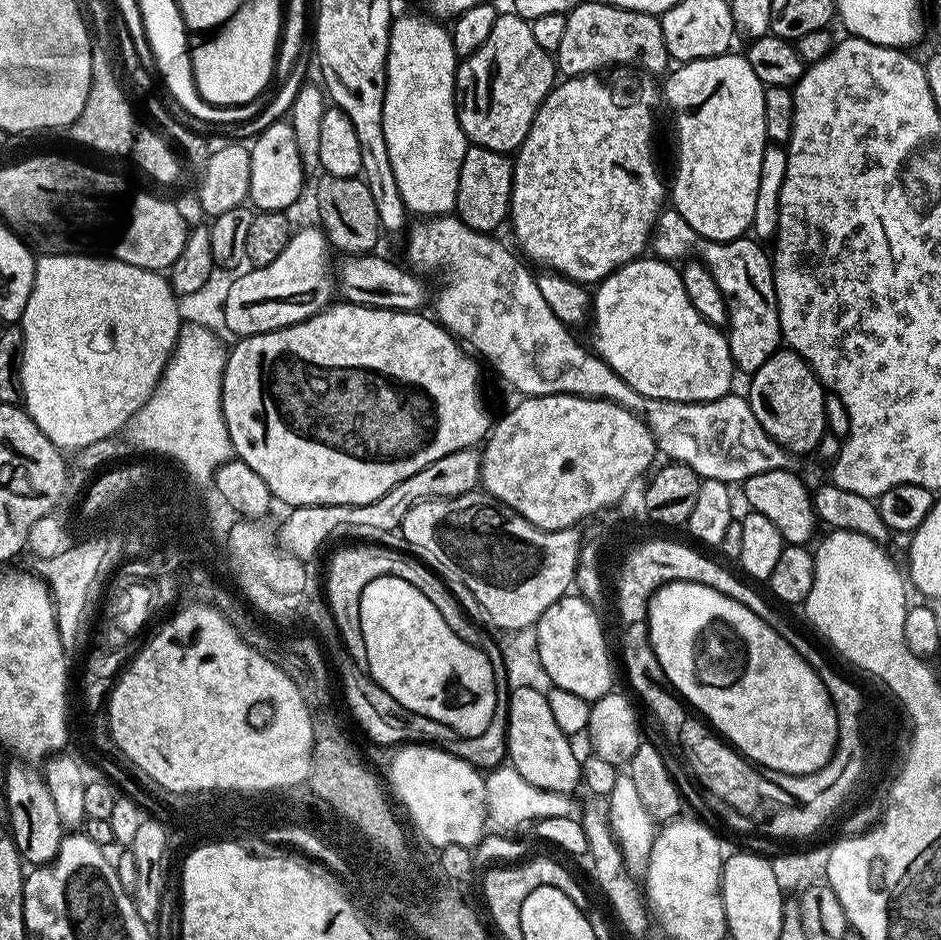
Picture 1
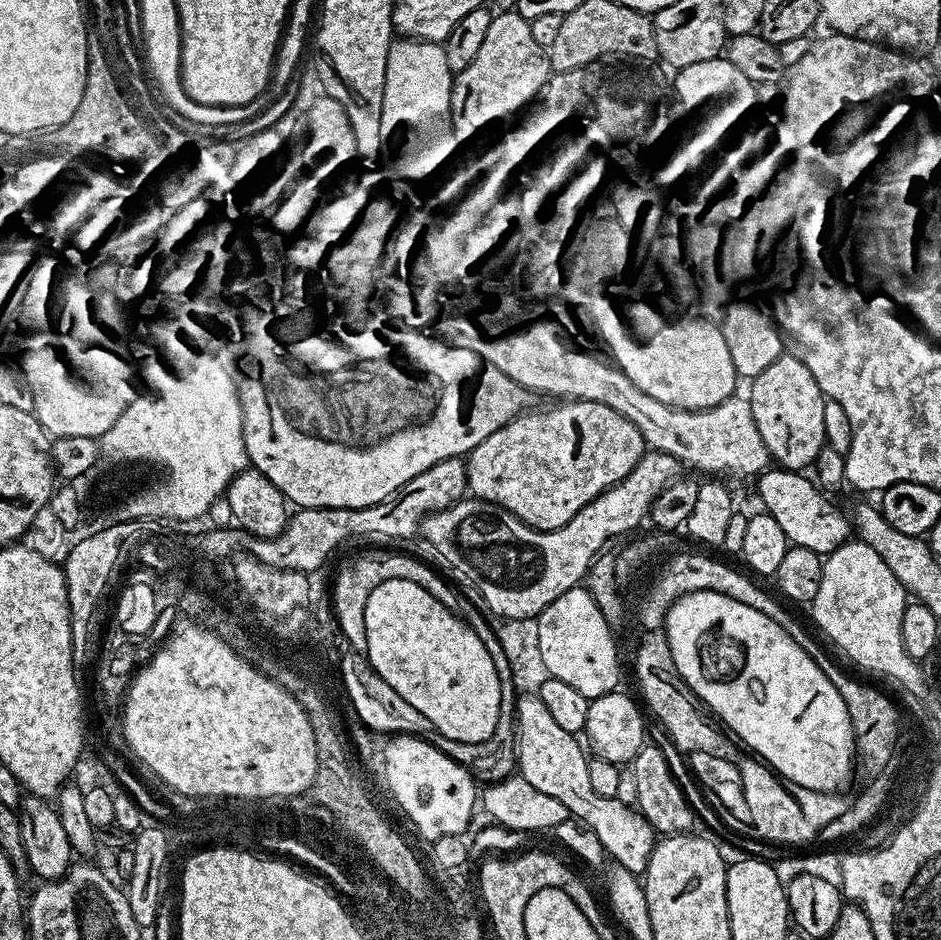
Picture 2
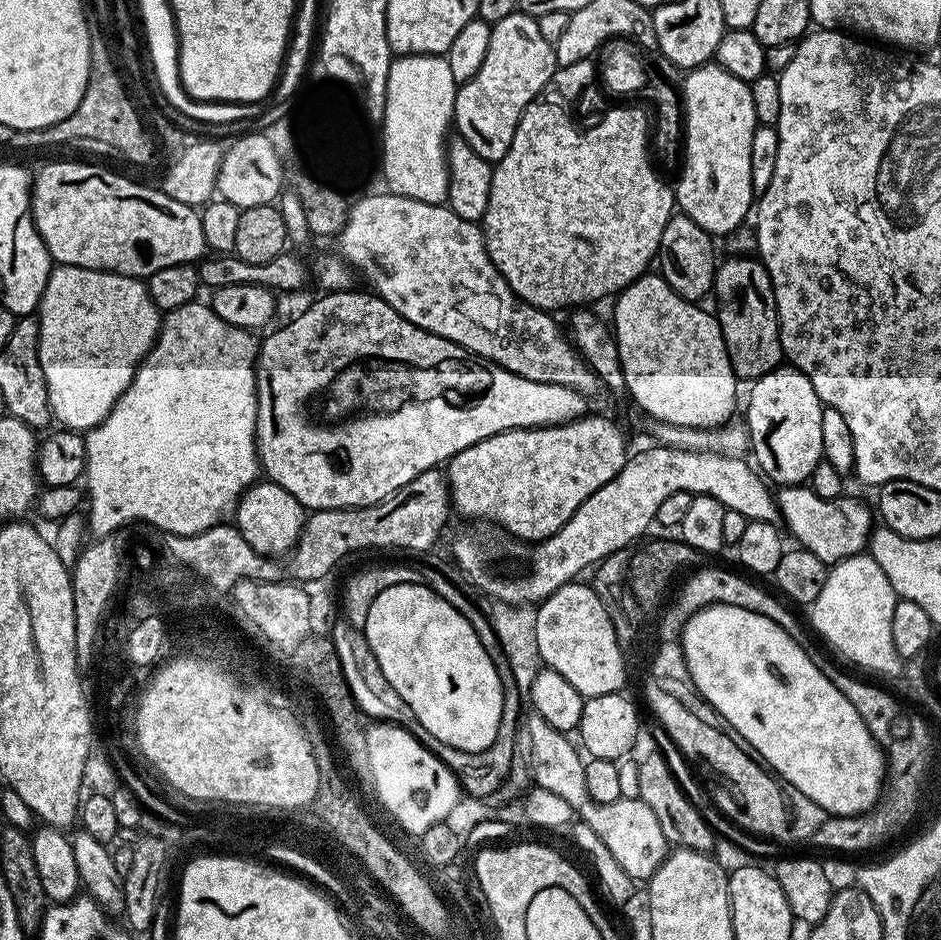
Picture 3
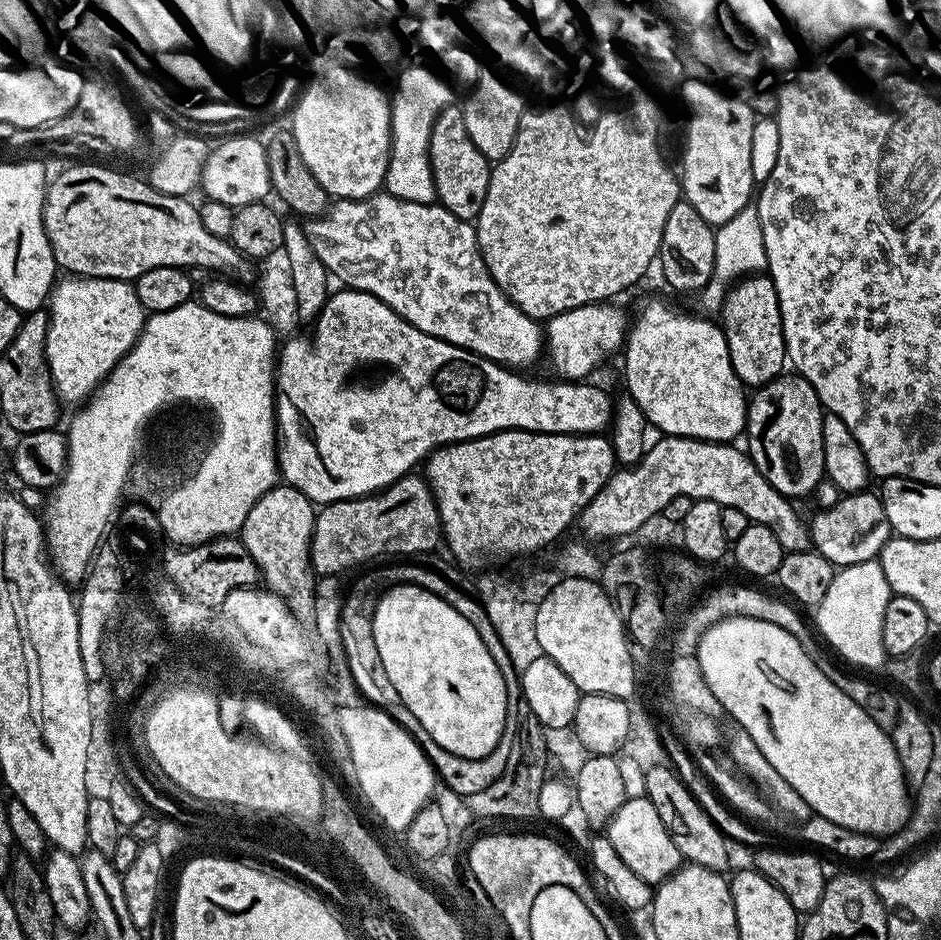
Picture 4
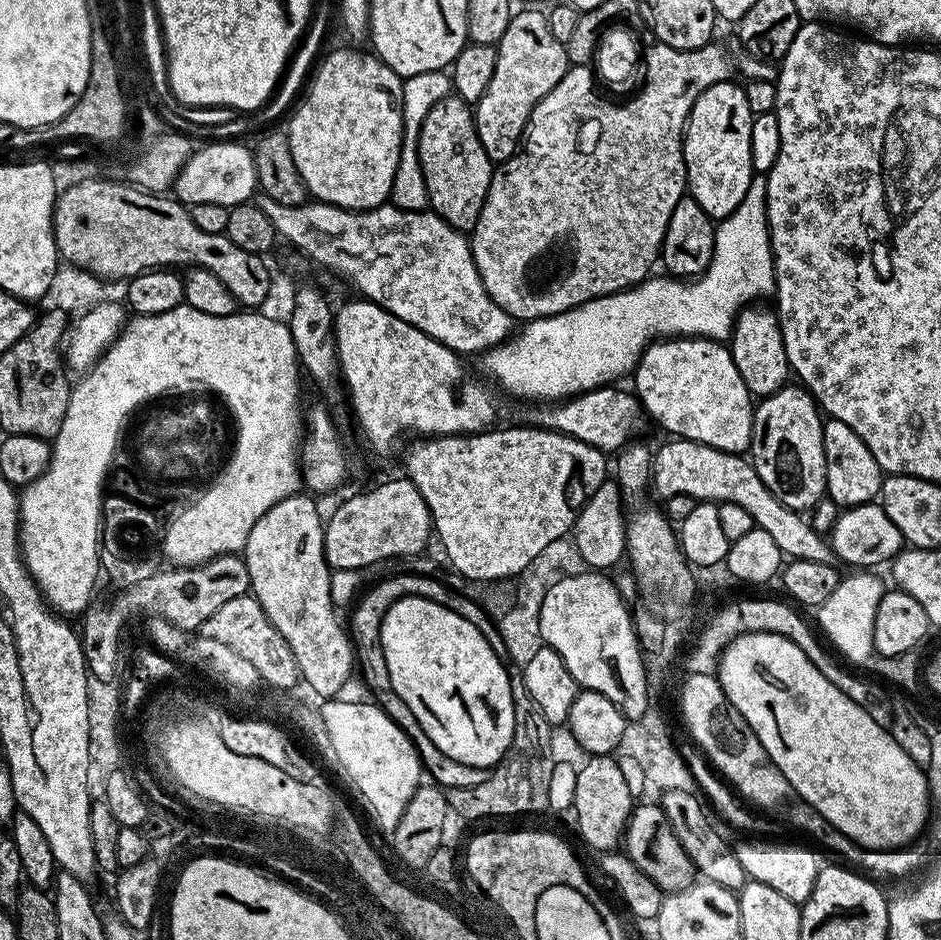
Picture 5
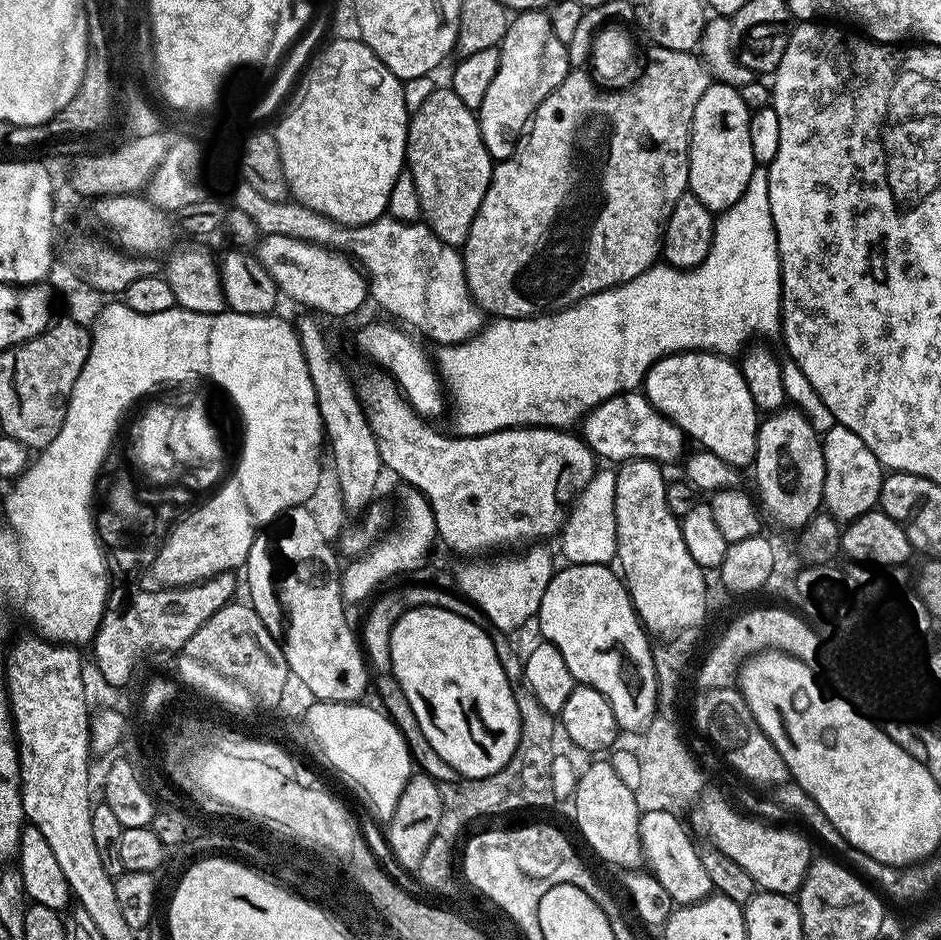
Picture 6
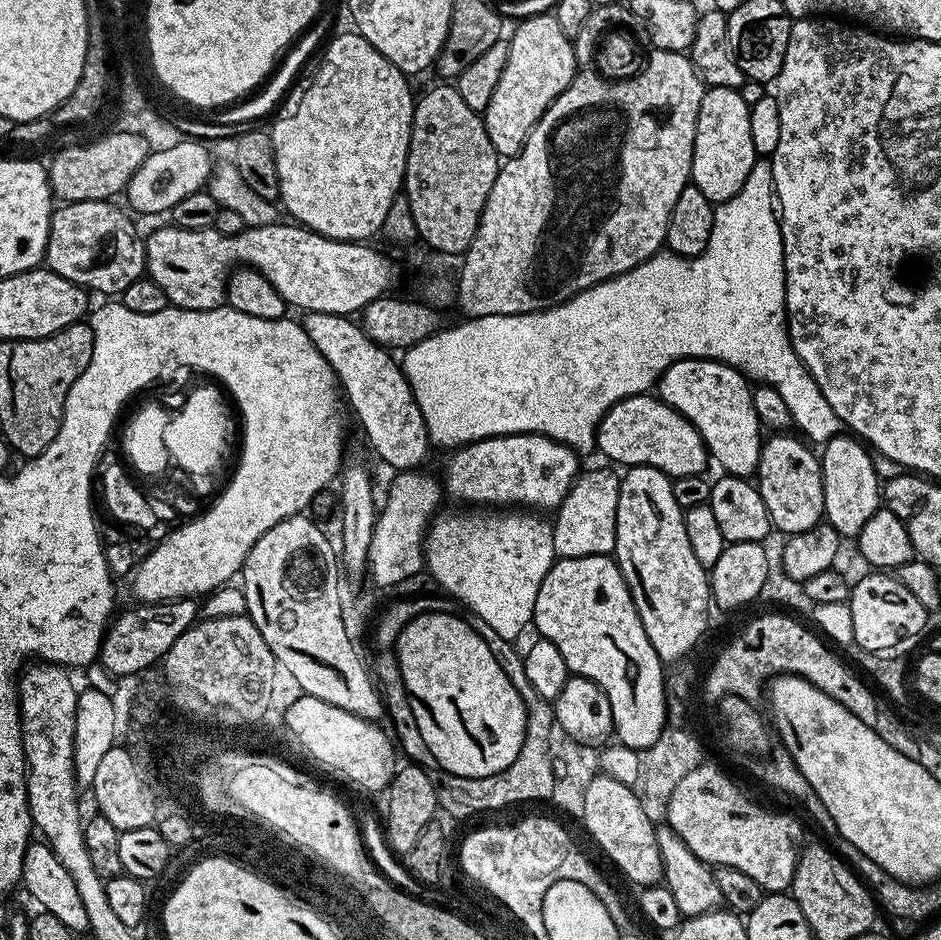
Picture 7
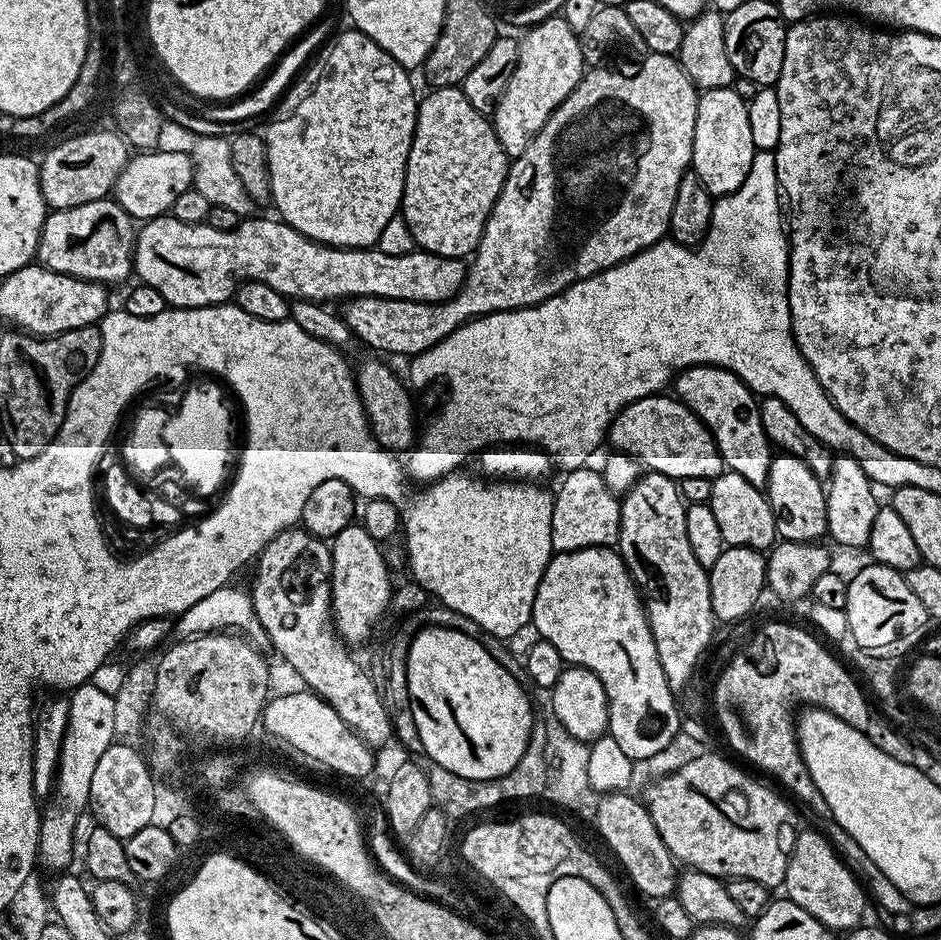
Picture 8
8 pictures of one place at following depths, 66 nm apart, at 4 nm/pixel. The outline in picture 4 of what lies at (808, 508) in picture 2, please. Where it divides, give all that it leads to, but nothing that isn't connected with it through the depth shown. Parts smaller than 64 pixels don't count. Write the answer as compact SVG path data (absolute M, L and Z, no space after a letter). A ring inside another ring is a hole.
M872 490L841 495L837 504L829 508L821 508L815 514L817 516L810 520L811 547L820 552L822 558L826 558L831 564L836 565L837 569L877 559L886 546L886 542L894 535L879 495Z

